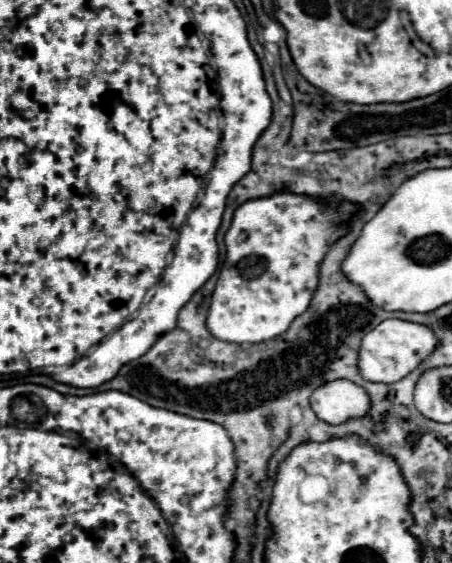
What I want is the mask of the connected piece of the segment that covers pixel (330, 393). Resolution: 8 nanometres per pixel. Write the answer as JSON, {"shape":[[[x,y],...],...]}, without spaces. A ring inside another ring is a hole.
{"shape":[[[351,380],[329,382],[311,394],[313,412],[333,426],[345,424],[351,418],[363,418],[369,406],[369,394]]]}

